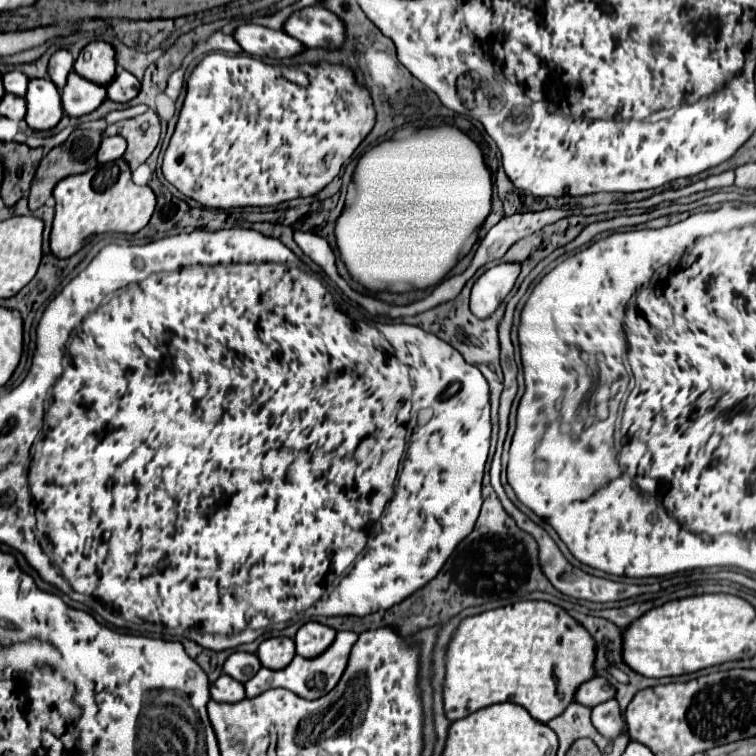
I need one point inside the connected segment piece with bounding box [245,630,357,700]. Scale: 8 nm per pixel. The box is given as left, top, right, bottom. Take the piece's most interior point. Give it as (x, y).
(311, 678)

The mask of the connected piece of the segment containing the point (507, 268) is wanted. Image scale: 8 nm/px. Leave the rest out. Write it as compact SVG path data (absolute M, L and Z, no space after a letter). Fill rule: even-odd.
M499 264L489 268L483 276L479 276L471 290L471 312L477 318L493 316L499 304L515 286L519 270L519 264Z

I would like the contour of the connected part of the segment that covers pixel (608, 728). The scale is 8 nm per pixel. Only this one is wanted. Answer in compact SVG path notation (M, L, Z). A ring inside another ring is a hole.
M607 700L599 706L595 706L593 712L591 712L591 720L593 720L593 726L607 740L615 740L627 730L627 722L621 714L621 708L619 708L617 700Z

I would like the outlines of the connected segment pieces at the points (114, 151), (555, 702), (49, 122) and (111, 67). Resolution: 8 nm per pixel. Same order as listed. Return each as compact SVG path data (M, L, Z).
M105 136L97 152L97 160L105 164L105 162L121 158L123 154L125 154L125 140L121 136Z
M521 600L511 606L487 610L483 614L465 618L447 652L447 678L445 678L445 714L449 720L459 720L499 702L515 702L523 706L535 720L549 722L563 714L565 708L575 702L573 696L579 686L595 678L597 642L585 630L583 624L573 620L567 610L555 608L555 604L545 600Z
M29 80L29 88L25 94L27 100L27 116L25 122L31 130L51 130L63 116L61 96L51 80Z
M91 42L81 50L73 68L85 80L107 86L115 76L115 50L107 42Z

